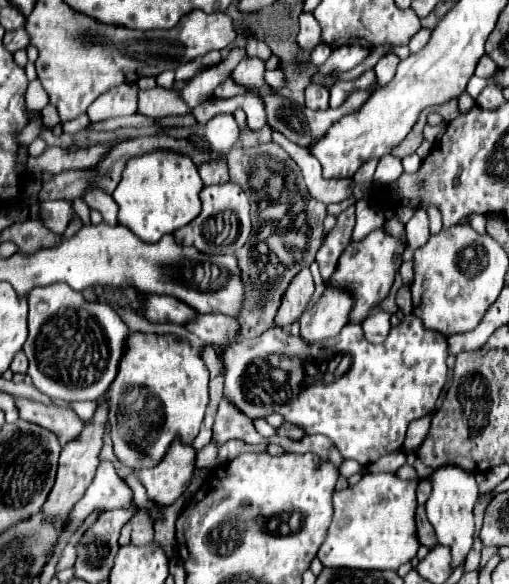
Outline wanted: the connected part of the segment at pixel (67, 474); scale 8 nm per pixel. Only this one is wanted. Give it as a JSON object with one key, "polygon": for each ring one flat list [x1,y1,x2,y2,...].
{"polygon":[[106,394,100,398,100,404,94,412,94,416,84,422,84,428,82,432,70,440,64,448,62,448,62,454,60,454,60,460,58,460,58,474,56,474,56,484,44,504,44,510,46,514,50,516,56,516,58,520,66,518,70,514,70,510,74,508,74,504,84,496,86,488,90,486,94,474,96,474,96,468,98,468,98,456,100,456,100,448,102,448,102,438,104,438,104,430,106,430,106,422,108,422,108,398]]}

